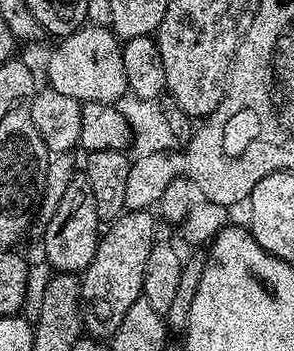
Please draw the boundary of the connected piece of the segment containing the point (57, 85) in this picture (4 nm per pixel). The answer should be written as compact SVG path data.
M89 23L69 37L62 38L57 45L47 61L48 88L60 91L63 95L71 95L82 103L87 101L113 103L118 100L116 97L126 96L127 86L124 77L124 59L122 57L123 45L111 28Z

